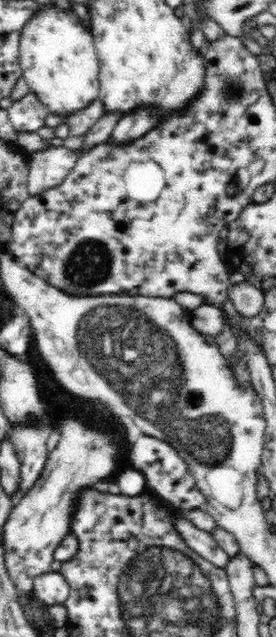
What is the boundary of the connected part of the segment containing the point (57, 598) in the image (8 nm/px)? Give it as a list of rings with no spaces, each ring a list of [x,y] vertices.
[[[49,570],[34,579],[30,595],[49,607],[64,604],[69,593],[70,587],[65,576],[59,571]]]

